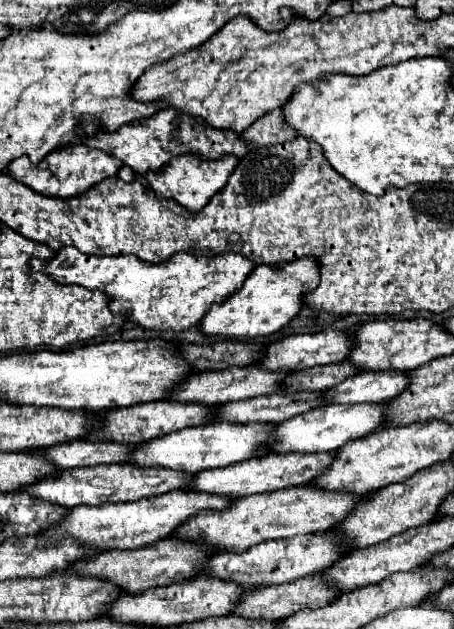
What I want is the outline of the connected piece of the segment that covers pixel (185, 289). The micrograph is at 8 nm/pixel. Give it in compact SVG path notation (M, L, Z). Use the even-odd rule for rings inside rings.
M64 246L54 260L42 264L42 272L60 284L78 284L106 292L112 296L112 312L128 316L130 322L148 330L176 332L196 326L210 306L232 296L254 268L254 260L232 252L212 258L180 252L162 264L150 264L136 256L88 256L72 246Z

